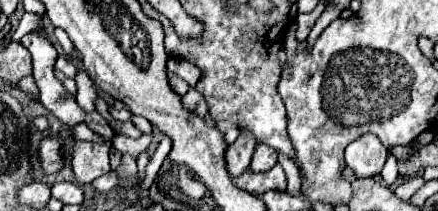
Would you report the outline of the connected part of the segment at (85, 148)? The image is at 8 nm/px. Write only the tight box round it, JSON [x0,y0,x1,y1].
[70,139,112,185]

